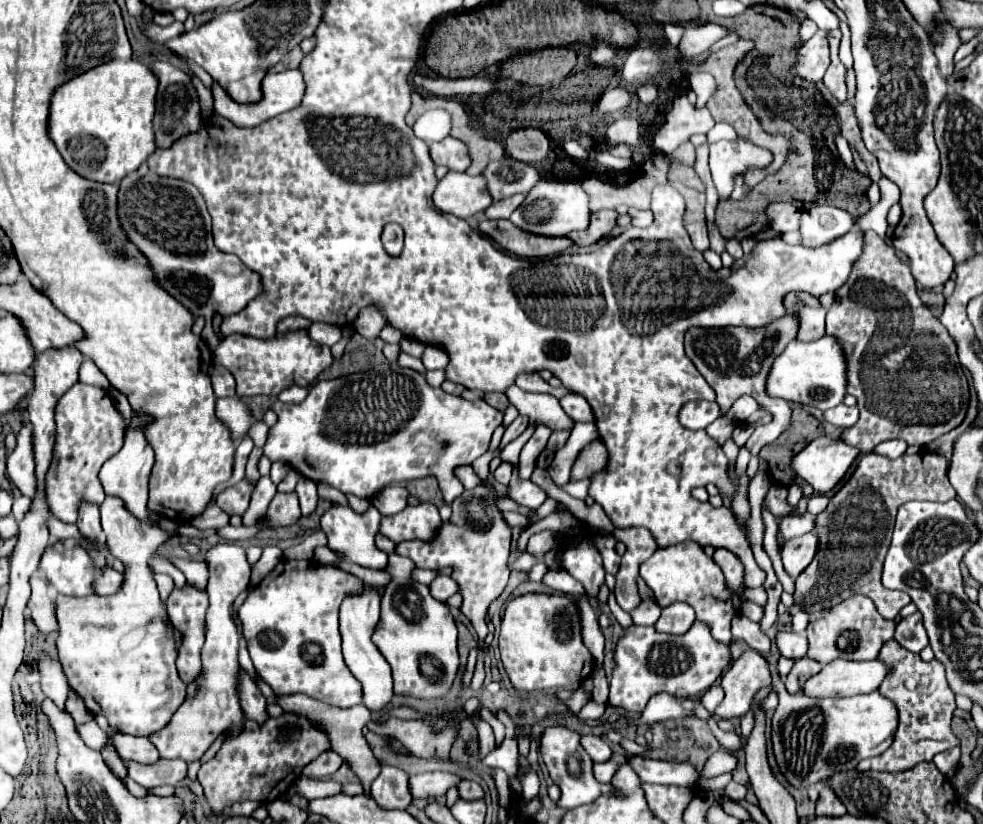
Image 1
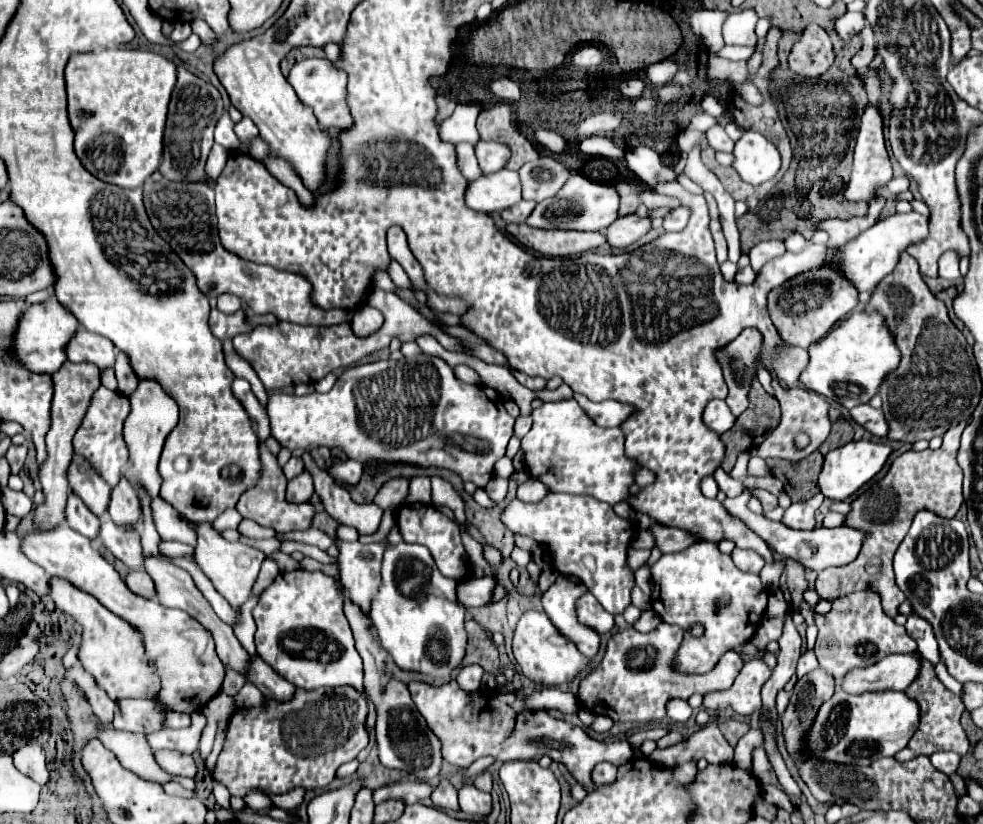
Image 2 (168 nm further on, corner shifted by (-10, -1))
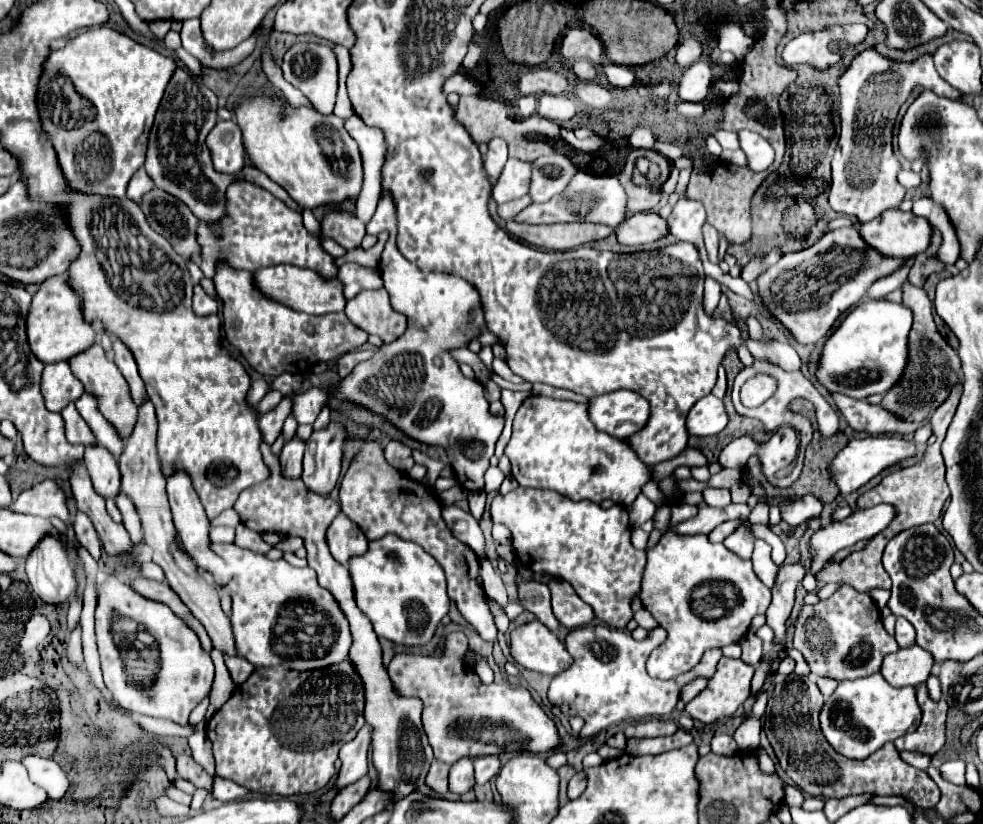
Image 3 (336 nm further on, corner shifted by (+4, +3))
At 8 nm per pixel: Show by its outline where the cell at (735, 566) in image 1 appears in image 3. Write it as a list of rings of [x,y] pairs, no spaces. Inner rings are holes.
[[[740,527],[730,537],[724,539],[724,547],[732,549],[732,553],[736,553],[738,557],[750,559],[752,557],[752,547],[754,547],[754,535],[746,527]]]

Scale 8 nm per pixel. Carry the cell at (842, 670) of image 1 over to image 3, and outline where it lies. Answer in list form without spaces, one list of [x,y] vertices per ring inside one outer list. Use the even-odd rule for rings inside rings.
[[[910,647],[884,657],[880,673],[892,687],[914,687],[928,679],[928,675],[932,673],[932,665],[934,659],[928,651],[920,647]]]

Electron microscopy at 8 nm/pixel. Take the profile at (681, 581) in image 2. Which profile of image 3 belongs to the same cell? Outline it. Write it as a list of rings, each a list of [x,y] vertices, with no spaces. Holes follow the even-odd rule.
[[[664,533],[656,547],[648,551],[640,589],[644,609],[648,609],[652,617],[658,621],[658,625],[664,627],[668,633],[664,645],[658,645],[646,663],[648,675],[656,679],[678,677],[680,673],[688,673],[688,669],[698,665],[700,657],[708,649],[720,649],[728,643],[738,643],[740,637],[746,635],[754,615],[766,613],[770,597],[770,589],[754,573],[752,561],[736,557],[722,543],[710,543],[706,535]]]

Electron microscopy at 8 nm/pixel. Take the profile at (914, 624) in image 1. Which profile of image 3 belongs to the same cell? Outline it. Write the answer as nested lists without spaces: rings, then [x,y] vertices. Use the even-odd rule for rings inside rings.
[[[902,617],[896,619],[896,641],[900,647],[912,647],[916,645],[916,631],[912,629],[910,621],[904,621]]]

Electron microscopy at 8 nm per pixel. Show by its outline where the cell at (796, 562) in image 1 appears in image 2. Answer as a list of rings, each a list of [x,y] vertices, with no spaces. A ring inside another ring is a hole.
[[[746,489],[736,499],[724,499],[722,505],[730,513],[738,515],[746,525],[750,525],[750,529],[754,533],[758,533],[770,545],[772,551],[776,551],[778,555],[784,555],[784,557],[792,557],[792,559],[800,561],[804,567],[814,569],[814,571],[824,571],[828,567],[842,567],[842,565],[852,563],[858,557],[864,539],[868,537],[864,531],[852,529],[852,527],[836,527],[836,529],[822,527],[822,529],[812,529],[812,531],[796,531],[796,529],[790,529],[782,523],[774,523],[774,521],[766,519],[764,515],[752,515],[752,511],[748,511],[748,507],[746,507],[748,499],[750,499],[750,495]]]

